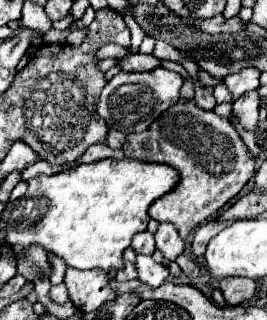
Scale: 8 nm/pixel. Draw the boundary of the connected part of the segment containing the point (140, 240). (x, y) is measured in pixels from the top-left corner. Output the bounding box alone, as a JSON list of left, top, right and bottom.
[133,231,155,255]

